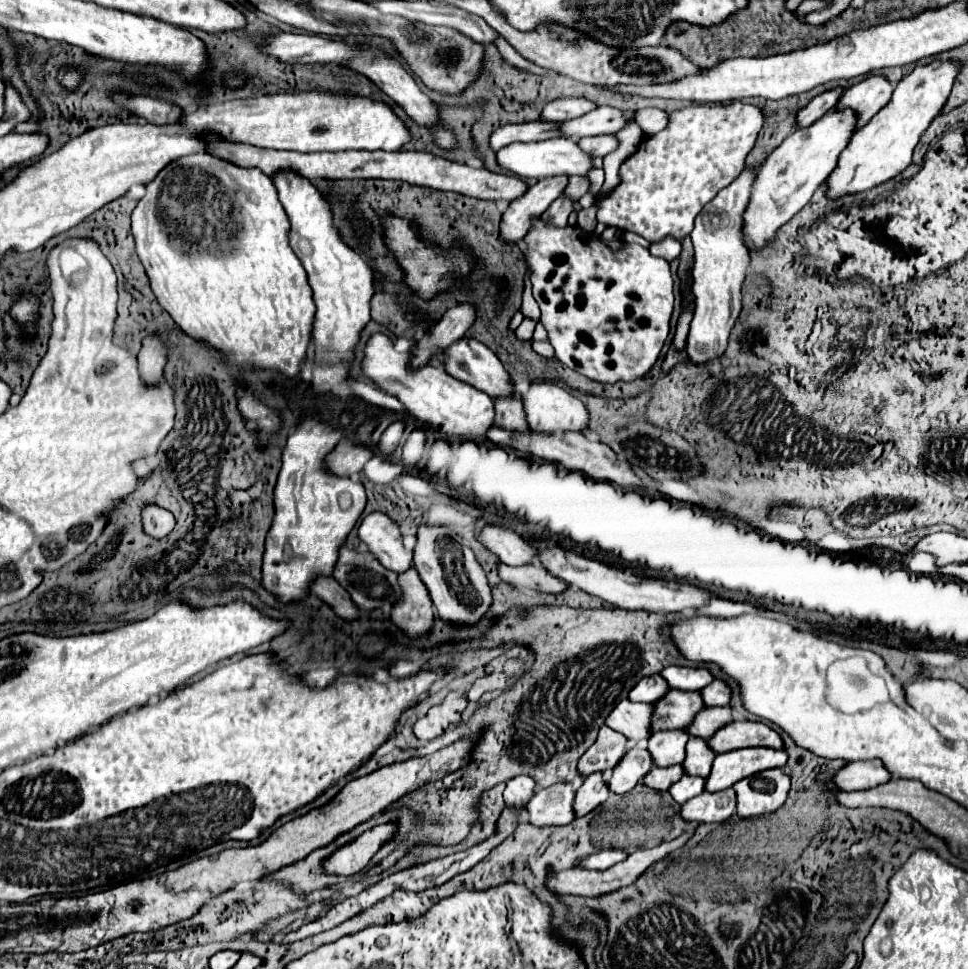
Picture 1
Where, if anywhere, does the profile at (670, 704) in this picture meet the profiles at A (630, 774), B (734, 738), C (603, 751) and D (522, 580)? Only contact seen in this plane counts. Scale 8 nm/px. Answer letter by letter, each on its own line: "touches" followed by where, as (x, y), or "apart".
A: apart
B: apart
C: apart
D: apart

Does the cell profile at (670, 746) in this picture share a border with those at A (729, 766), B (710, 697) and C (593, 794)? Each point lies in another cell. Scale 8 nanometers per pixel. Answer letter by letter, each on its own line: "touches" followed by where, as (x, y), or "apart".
A: apart
B: apart
C: apart

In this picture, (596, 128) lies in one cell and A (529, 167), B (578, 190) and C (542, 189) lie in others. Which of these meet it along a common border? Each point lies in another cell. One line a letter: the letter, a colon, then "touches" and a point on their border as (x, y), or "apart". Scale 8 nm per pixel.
A: touches (568, 137)
B: apart
C: apart

